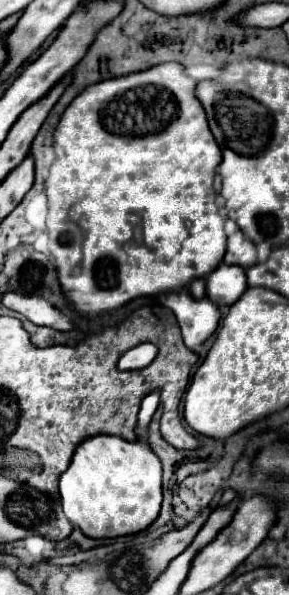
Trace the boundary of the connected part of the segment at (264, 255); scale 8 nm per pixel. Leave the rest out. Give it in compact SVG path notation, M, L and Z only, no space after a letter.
M237 230L235 234L229 236L229 242L227 242L227 254L225 254L225 264L237 264L237 266L243 266L243 268L249 268L253 266L255 262L265 262L271 252L271 246L266 242L260 243L257 249L255 244L243 236L241 230Z

